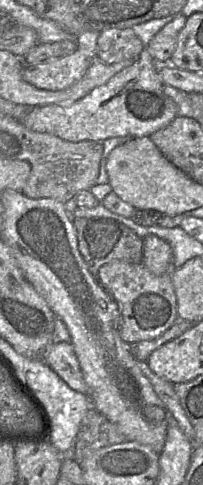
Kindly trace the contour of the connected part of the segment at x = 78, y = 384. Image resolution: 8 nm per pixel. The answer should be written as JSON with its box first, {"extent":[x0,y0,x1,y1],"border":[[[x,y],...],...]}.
{"extent":[41,342,88,396],"border":[[[53,342],[41,358],[73,390],[88,396],[88,387],[70,342]]]}

